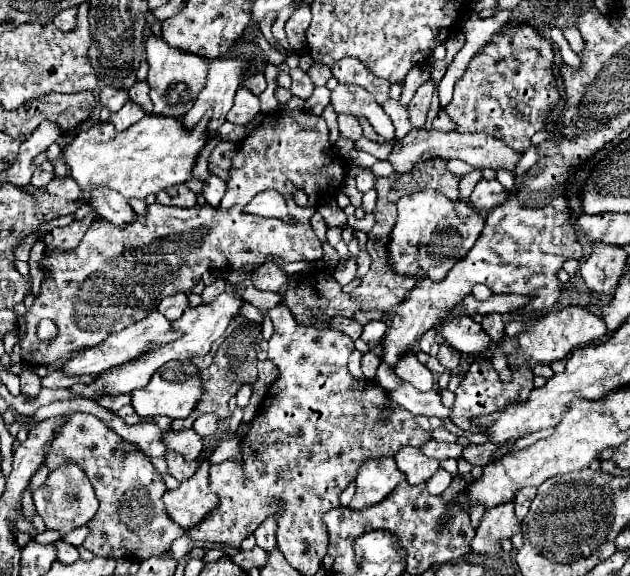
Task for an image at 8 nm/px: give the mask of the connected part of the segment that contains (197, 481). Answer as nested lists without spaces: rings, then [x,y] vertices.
[[[204,461],[190,479],[182,481],[174,491],[166,491],[162,497],[168,517],[184,529],[198,525],[218,505],[218,497],[208,487],[208,469],[210,463]]]

